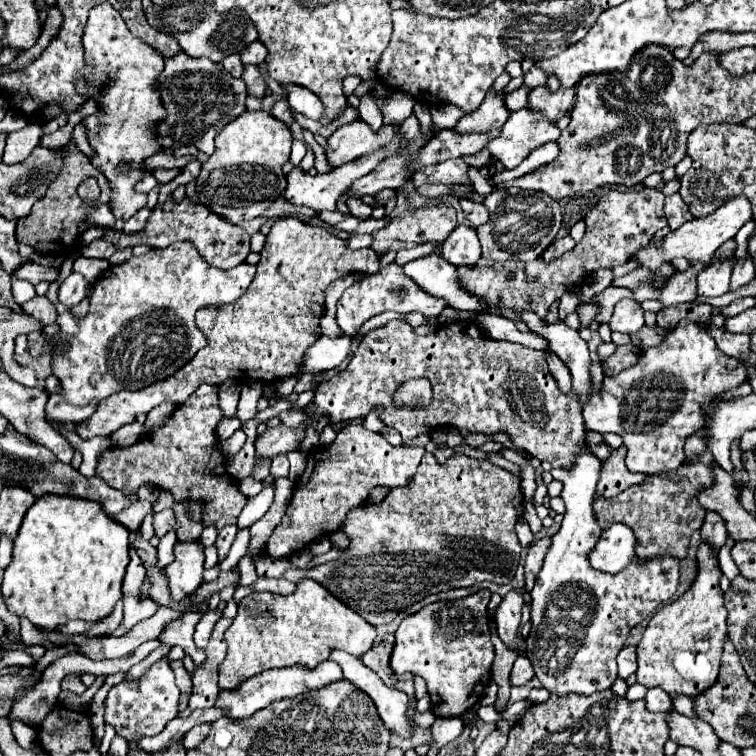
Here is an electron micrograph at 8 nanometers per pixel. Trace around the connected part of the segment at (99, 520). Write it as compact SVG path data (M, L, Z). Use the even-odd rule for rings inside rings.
M43 495L39 497L33 507L25 513L23 523L19 527L19 533L13 541L13 561L9 563L9 567L5 569L5 577L3 577L3 585L1 585L1 593L9 605L11 611L15 611L17 615L25 615L37 629L43 631L55 631L57 625L67 623L69 619L89 619L89 621L97 621L103 619L107 615L113 613L115 603L121 599L121 587L123 587L123 575L125 569L129 565L129 529L125 529L125 525L121 525L119 521L113 521L105 511L103 505L97 501L87 501L87 499L77 499L77 497L67 497L67 495Z

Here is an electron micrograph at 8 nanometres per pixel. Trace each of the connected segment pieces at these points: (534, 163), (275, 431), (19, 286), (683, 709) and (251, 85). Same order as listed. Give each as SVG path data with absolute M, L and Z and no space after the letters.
M545 143L545 145L537 147L537 149L533 149L519 167L509 169L509 171L505 169L503 173L495 175L495 177L491 179L491 185L497 185L497 183L501 183L501 181L511 181L511 179L517 179L517 177L521 177L521 175L525 175L525 173L531 173L531 171L535 171L537 167L555 161L557 155L559 155L559 145L557 145L557 143Z
M277 425L273 429L267 429L265 433L257 435L255 449L259 457L277 457L281 453L297 449L297 443L301 441L301 431L291 431L285 425Z
M13 279L13 289L11 291L13 291L15 303L19 303L19 305L23 305L23 303L27 303L35 297L35 287L31 283L19 281L19 279Z
M687 695L675 697L673 699L673 709L679 711L679 713L683 713L683 715L687 715L687 717L695 717L695 713L693 713L693 699L687 697Z
M245 65L245 71L243 71L241 79L245 81L249 95L259 97L259 99L265 95L265 89L267 89L267 87L265 87L265 81L263 81L257 65Z

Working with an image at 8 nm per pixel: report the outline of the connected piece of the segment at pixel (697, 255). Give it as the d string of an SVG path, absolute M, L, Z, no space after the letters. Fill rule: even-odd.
M733 197L729 199L725 205L721 205L717 211L713 211L707 217L699 217L699 219L691 219L685 225L681 225L675 231L669 231L661 245L655 245L653 241L649 241L645 247L639 247L633 253L633 259L639 263L639 267L645 267L649 271L659 271L663 265L669 265L673 259L677 257L685 257L689 261L701 261L701 263L709 263L713 259L713 253L729 239L733 239L737 235L737 231L751 221L751 205L745 197Z

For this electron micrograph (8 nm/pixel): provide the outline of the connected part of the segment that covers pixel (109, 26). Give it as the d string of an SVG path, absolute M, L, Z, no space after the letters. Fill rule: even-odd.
M108 2L91 9L82 43L85 63L89 67L85 69L85 77L95 85L95 93L91 97L95 97L99 107L105 111L105 117L99 121L99 137L89 137L89 143L95 149L95 157L91 157L91 161L103 169L111 183L109 203L115 217L129 219L147 205L147 197L133 191L133 185L145 173L143 159L155 155L161 149L159 141L155 141L155 123L163 119L163 105L159 101L159 93L155 91L155 81L159 71L163 71L163 57L139 41L127 29L119 11L115 11ZM119 163L131 163L131 173L117 173Z

